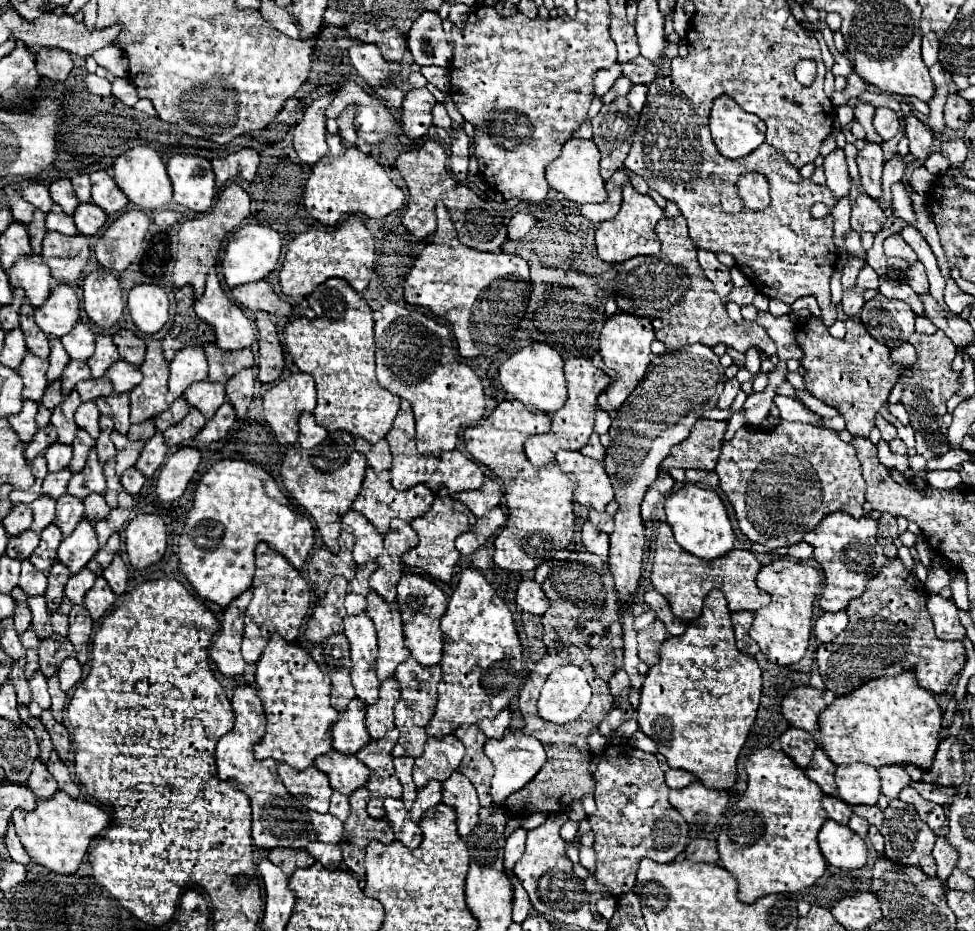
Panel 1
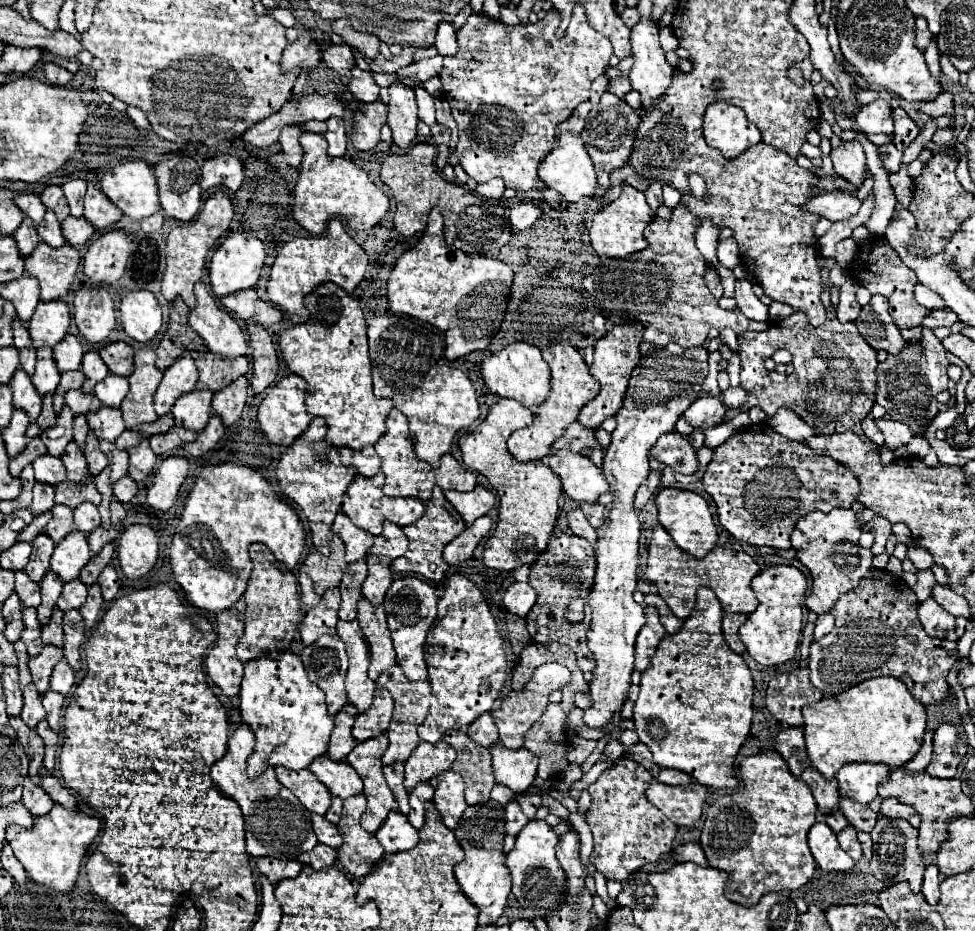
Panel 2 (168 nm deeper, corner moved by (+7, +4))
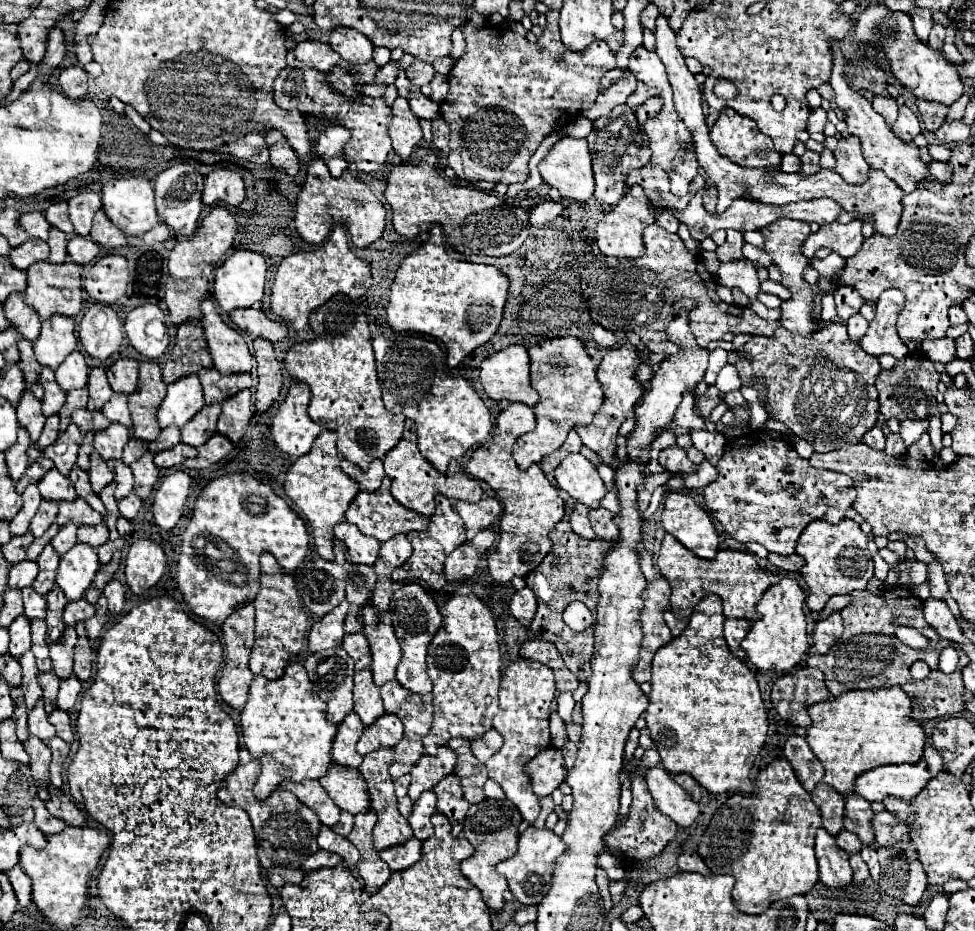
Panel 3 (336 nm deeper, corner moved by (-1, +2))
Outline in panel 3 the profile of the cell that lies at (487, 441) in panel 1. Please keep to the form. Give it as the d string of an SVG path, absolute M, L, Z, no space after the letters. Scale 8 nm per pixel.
M511 403L505 411L499 413L497 417L497 433L495 437L489 441L487 447L475 447L467 471L475 477L485 481L501 499L503 503L503 515L501 515L501 523L499 523L499 541L497 541L497 549L487 557L489 561L489 573L495 581L499 583L507 583L513 579L513 575L517 577L527 577L527 573L531 573L543 559L545 555L551 551L551 539L549 539L549 531L563 519L565 509L563 509L563 499L559 497L559 489L555 487L553 481L549 481L543 473L543 469L539 465L531 465L529 469L521 471L511 455L511 447L515 443L515 439L521 433L529 433L535 429L535 413L531 407L523 405L523 403Z

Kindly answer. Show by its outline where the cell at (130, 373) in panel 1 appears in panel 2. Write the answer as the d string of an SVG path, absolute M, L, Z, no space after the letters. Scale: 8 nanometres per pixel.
M107 375L105 381L101 381L101 383L95 385L93 395L101 401L103 407L115 407L115 409L119 409L123 397L127 395L127 391L129 391L129 383L127 383L125 377Z

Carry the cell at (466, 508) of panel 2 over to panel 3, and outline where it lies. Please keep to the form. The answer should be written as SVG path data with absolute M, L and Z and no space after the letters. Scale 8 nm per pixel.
M483 497L477 503L467 503L467 501L451 501L455 513L465 523L467 529L467 539L471 541L477 531L489 527L501 513L501 503L495 497Z

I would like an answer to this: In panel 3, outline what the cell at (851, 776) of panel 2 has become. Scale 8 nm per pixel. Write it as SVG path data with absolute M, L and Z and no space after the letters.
M921 759L917 765L881 765L865 771L855 781L855 793L867 801L883 801L887 795L901 799L915 797L931 779L927 765Z

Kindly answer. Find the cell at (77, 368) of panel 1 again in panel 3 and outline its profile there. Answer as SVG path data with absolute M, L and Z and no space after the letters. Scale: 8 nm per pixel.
M87 387L67 391L67 401L63 403L63 407L61 407L61 411L59 411L59 417L61 417L59 429L61 429L61 431L65 431L67 425L71 423L71 413L73 413L75 409L85 409L85 407L87 407L87 399L89 399Z

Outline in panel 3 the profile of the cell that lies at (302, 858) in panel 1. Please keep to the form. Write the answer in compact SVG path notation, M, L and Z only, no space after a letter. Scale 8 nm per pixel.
M273 867L267 871L267 879L273 887L283 887L285 883L299 883L305 877L301 869L285 869L285 867Z

